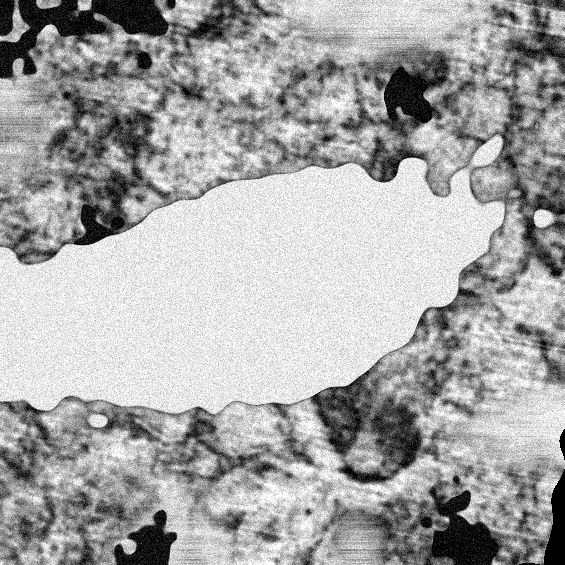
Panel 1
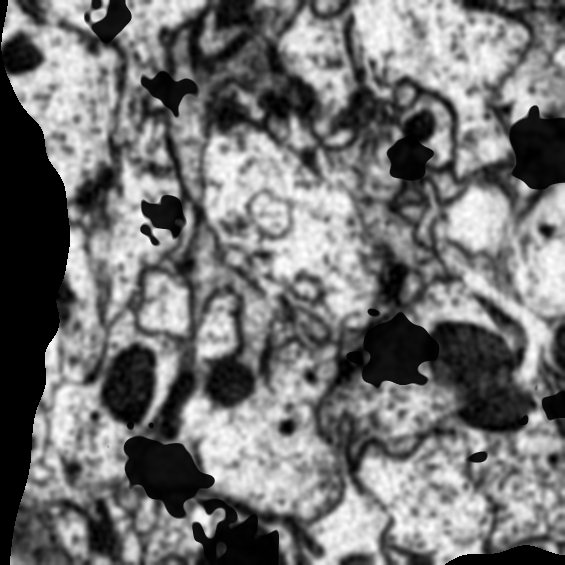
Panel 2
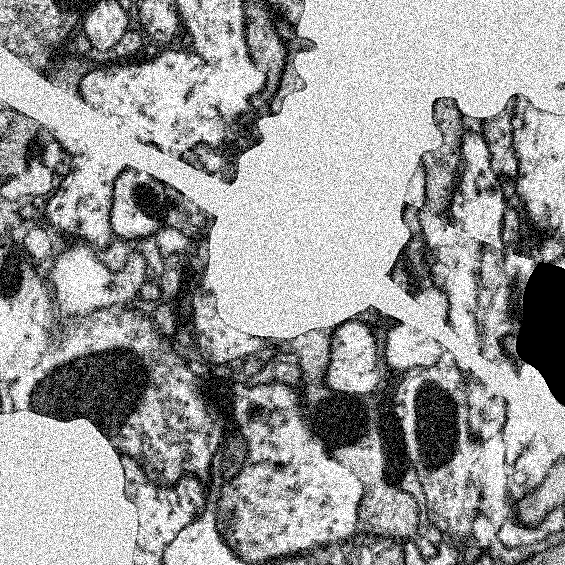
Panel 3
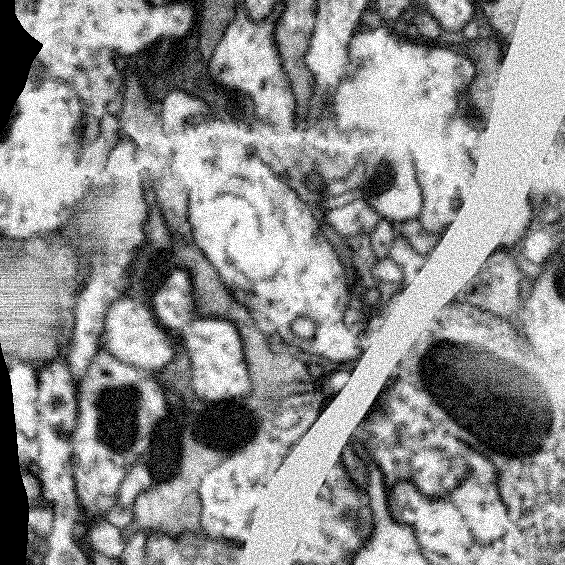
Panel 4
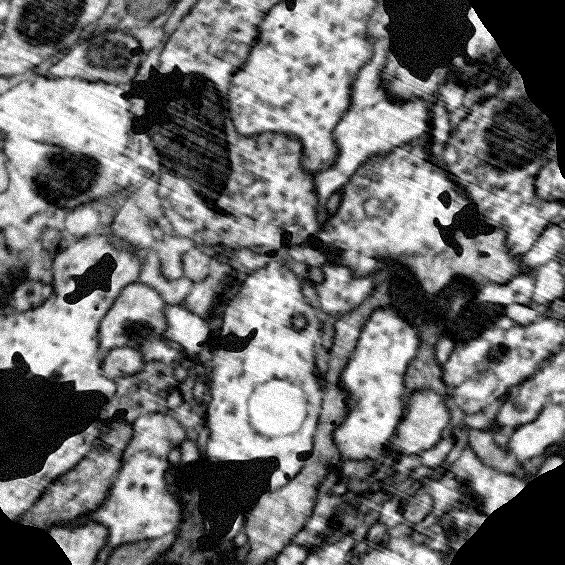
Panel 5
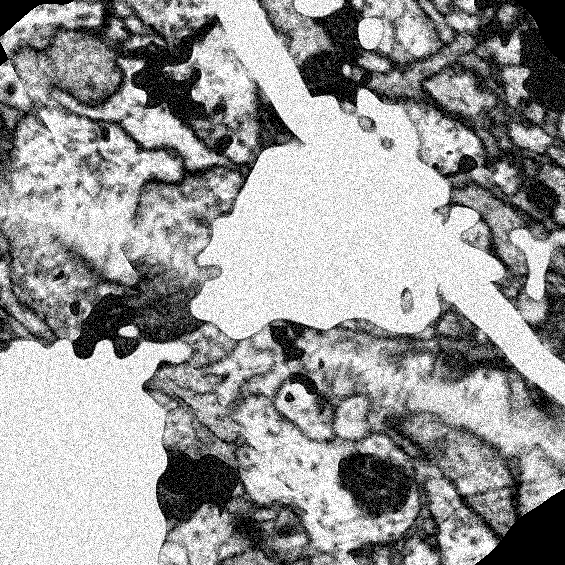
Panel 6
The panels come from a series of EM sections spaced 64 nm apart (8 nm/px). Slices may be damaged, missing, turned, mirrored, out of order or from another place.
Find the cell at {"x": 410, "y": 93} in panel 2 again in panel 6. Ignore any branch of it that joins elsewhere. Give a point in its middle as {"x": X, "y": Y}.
{"x": 349, "y": 415}

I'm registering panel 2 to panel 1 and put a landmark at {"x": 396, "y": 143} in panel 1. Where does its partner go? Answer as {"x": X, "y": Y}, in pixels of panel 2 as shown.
{"x": 207, "y": 378}

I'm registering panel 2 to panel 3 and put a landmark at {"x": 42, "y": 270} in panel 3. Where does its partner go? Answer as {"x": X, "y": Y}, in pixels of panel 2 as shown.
{"x": 517, "y": 211}

